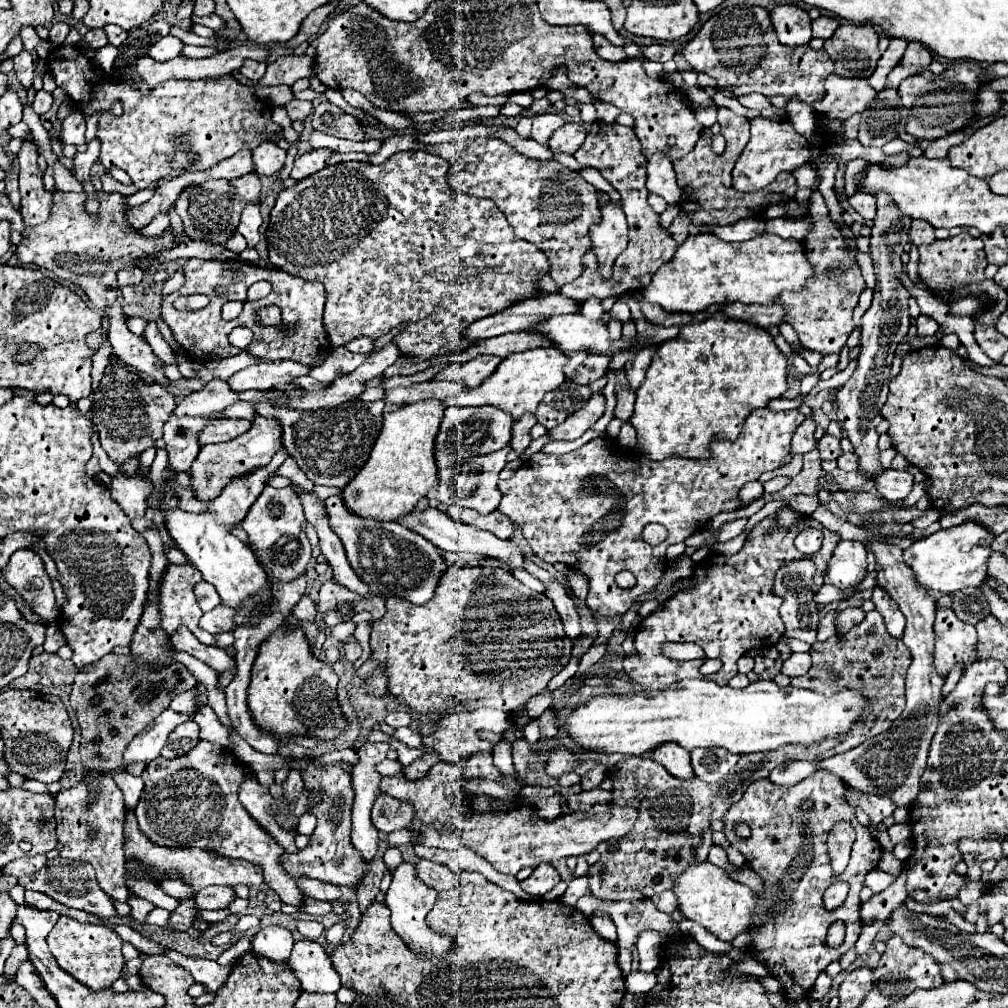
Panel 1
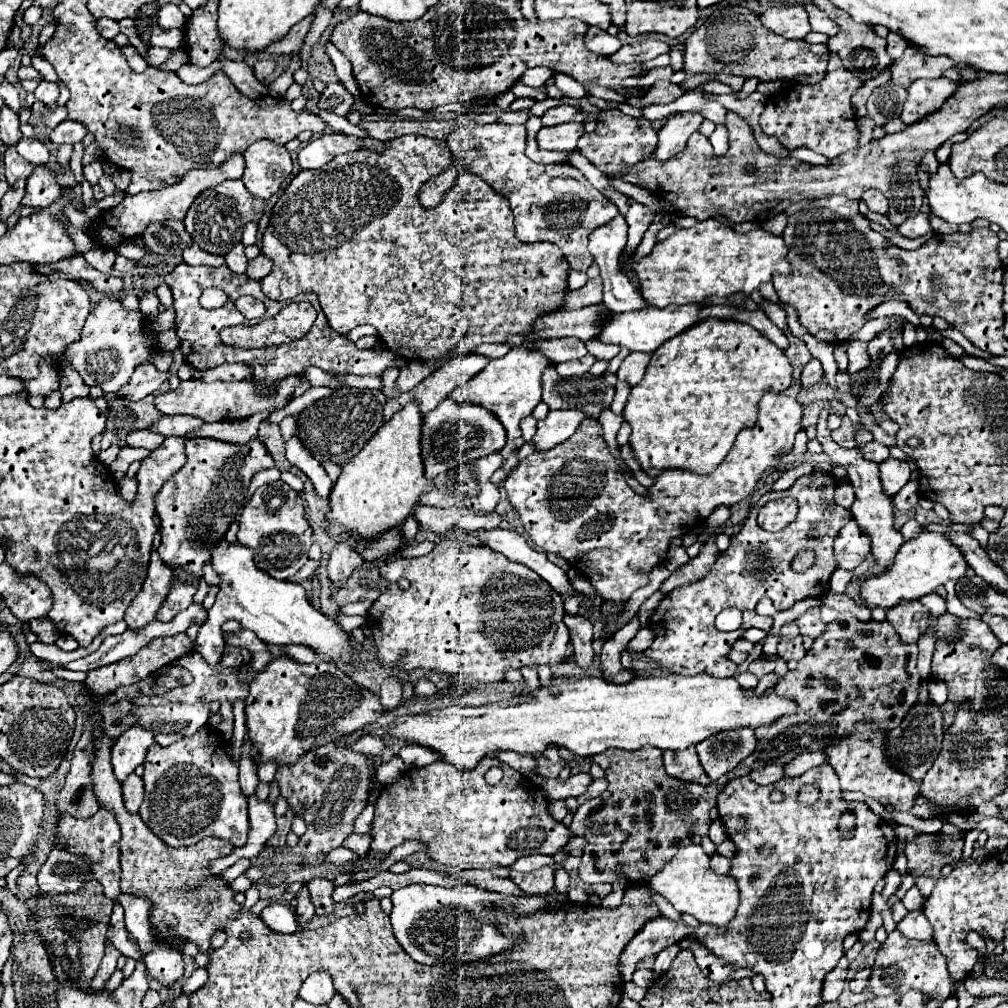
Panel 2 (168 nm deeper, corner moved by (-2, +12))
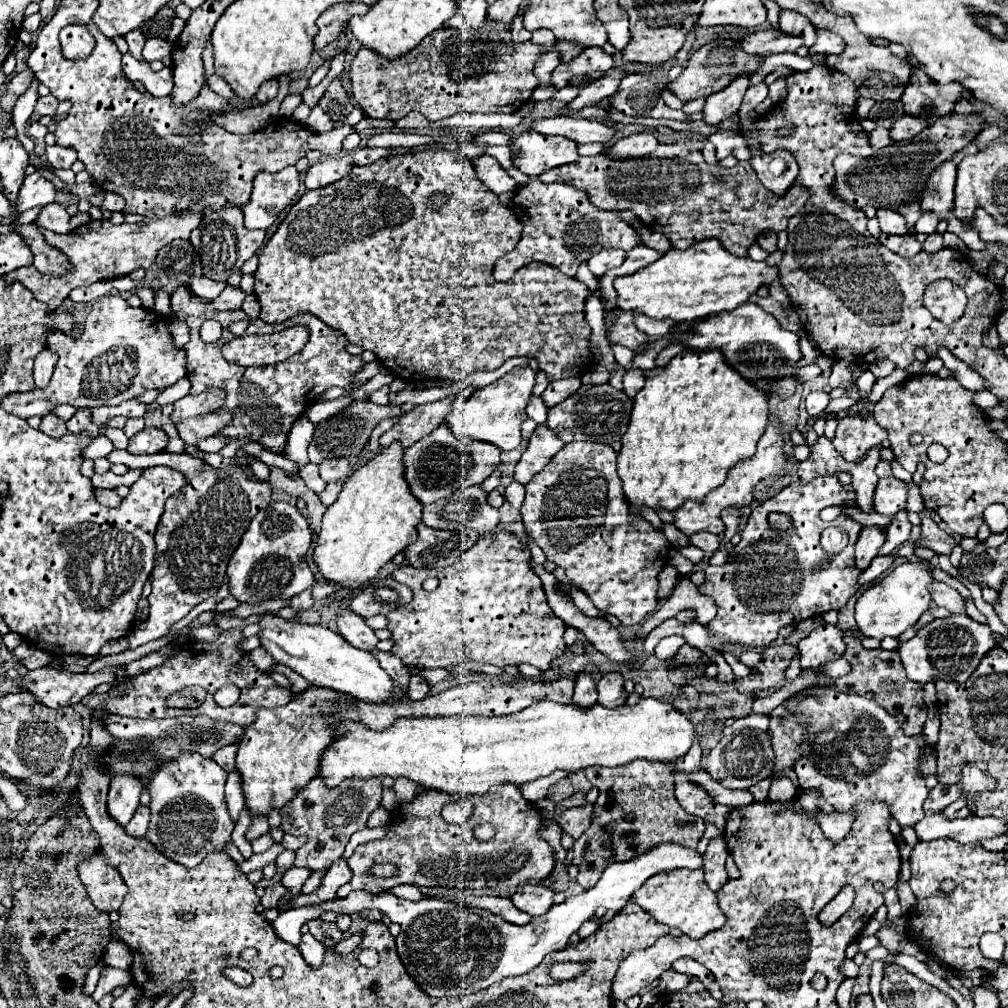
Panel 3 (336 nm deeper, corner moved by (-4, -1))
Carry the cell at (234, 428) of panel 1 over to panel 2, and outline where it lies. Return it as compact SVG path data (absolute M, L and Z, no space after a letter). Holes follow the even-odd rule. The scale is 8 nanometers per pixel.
M161 416L149 430L161 436L185 436L187 432L193 432L201 428L203 422L199 418L189 416Z

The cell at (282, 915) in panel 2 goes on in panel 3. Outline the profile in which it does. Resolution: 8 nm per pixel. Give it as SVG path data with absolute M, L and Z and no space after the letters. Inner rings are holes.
M661 843L643 857L625 861L625 863L611 863L599 883L589 891L569 897L563 903L551 905L545 915L533 917L527 925L511 925L499 915L491 911L481 911L467 907L463 903L423 897L421 901L407 901L383 891L379 895L371 895L365 891L353 891L347 899L333 899L323 905L305 905L299 909L283 911L271 925L275 933L291 945L297 945L301 939L301 927L311 917L319 917L321 911L335 911L335 913L357 913L363 909L379 909L391 921L399 923L401 932L395 938L397 953L407 969L407 973L417 981L417 985L433 997L457 997L469 995L481 989L487 989L495 981L505 977L525 975L535 969L545 955L551 951L559 951L567 947L571 933L579 929L579 925L595 915L597 907L605 907L609 911L621 911L631 895L655 873L681 869L681 867L701 867L703 859L697 851L685 849L675 843Z

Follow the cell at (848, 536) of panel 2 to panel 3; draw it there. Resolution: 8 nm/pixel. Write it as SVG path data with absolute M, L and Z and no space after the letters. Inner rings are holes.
M863 527L855 543L855 567L859 571L867 569L873 557L877 557L883 543L885 543L883 527Z

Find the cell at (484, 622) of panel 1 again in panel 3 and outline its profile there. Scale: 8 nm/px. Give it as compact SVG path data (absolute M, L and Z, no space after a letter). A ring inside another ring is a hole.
M489 531L479 537L479 541L467 549L457 563L441 569L415 569L411 565L391 573L391 579L407 585L413 591L413 599L397 607L387 615L387 629L391 631L393 649L391 655L401 657L407 667L417 669L437 669L443 667L449 673L457 673L461 659L471 659L479 663L489 663L497 667L529 663L541 671L547 671L555 659L565 655L565 623L553 615L541 579L529 567L531 555L523 551L519 541L509 531ZM427 577L437 577L439 587L435 591L425 591L423 581Z

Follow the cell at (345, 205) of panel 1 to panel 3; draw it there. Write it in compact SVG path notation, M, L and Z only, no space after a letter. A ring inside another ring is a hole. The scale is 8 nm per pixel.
M421 151L421 153L405 153L405 155L393 155L375 161L373 165L367 167L353 167L343 179L319 187L313 191L307 191L305 195L299 197L299 201L289 209L285 221L281 221L279 229L275 235L267 241L267 245L259 253L259 267L255 271L255 295L261 303L261 315L263 321L267 323L281 323L295 313L301 311L311 311L317 315L325 325L341 331L349 343L359 345L363 349L373 351L379 361L389 369L395 377L411 383L419 383L425 379L455 379L463 381L467 375L475 371L493 371L501 363L505 363L511 357L535 357L539 363L539 369L543 369L549 377L553 379L565 379L565 377L581 377L583 371L591 367L591 353L589 353L589 335L591 327L583 319L583 305L585 299L591 295L591 291L577 281L575 277L567 277L565 273L557 271L555 267L547 263L529 263L523 265L515 275L501 283L493 277L493 265L499 257L507 255L509 251L515 249L519 241L519 231L521 223L515 217L515 213L507 207L501 205L499 197L491 193L479 179L477 173L473 171L471 161L459 153L459 151ZM433 193L443 193L447 195L447 207L443 211L431 211L427 207L427 199Z

